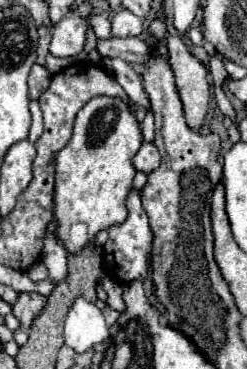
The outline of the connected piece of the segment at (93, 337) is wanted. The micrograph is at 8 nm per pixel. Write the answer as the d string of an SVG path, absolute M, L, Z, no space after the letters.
M77 298L69 308L65 320L65 346L75 352L85 352L109 338L109 330L105 326L101 310L87 302L85 298Z

